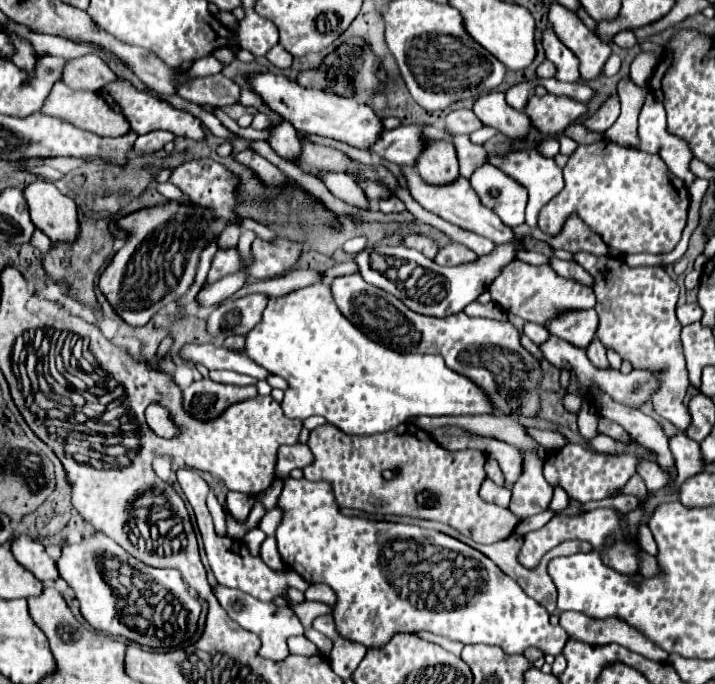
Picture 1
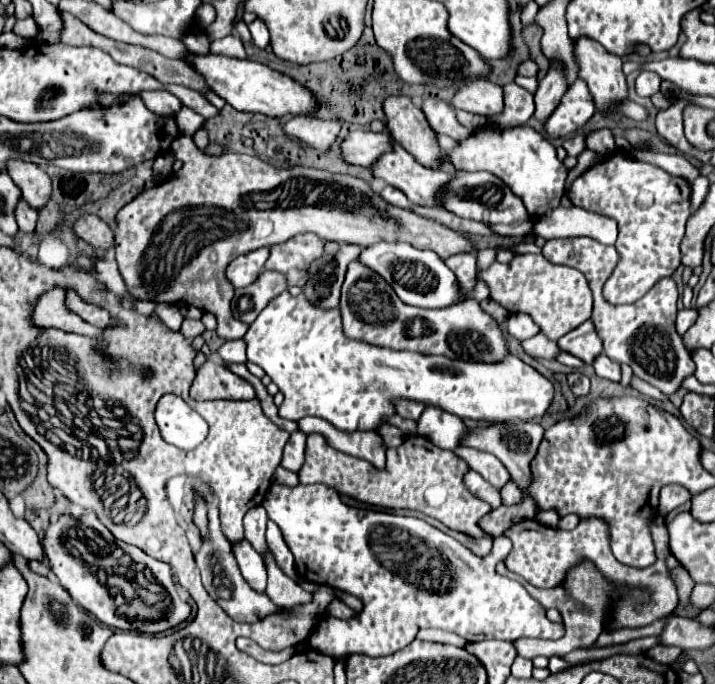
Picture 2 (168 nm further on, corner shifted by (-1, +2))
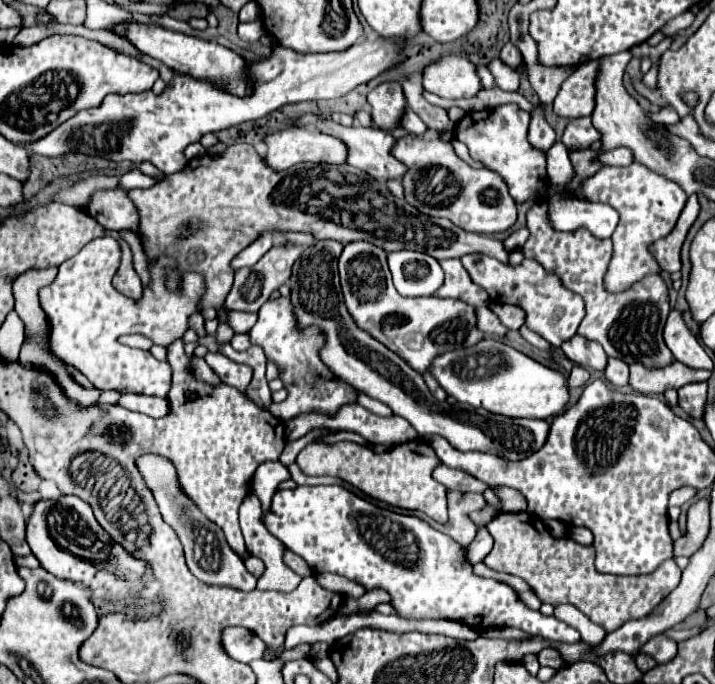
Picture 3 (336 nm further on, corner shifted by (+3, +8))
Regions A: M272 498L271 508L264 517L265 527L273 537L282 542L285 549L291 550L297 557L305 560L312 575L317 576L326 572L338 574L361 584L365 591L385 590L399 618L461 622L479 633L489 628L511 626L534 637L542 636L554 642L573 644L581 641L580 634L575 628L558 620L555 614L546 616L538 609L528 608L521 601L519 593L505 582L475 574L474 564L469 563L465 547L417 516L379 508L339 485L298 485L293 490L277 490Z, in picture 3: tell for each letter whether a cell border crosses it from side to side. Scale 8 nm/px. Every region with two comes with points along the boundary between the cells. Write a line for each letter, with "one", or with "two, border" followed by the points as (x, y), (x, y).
A: one

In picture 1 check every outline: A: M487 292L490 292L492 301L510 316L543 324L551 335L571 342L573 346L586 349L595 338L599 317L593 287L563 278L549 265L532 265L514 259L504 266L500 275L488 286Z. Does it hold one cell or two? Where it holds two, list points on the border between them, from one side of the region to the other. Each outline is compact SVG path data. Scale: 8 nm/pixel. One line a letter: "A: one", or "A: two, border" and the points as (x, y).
A: two, border (594, 308), (560, 311), (551, 316), (547, 320), (546, 325)

